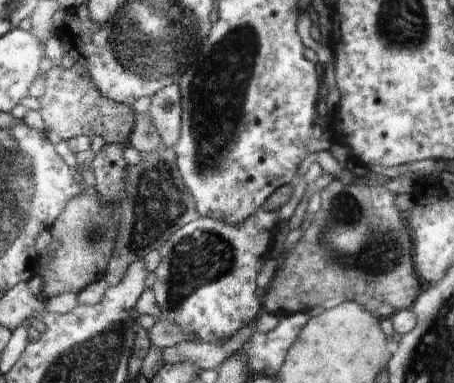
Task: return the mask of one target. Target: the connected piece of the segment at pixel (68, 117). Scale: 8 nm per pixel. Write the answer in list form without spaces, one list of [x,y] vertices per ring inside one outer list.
[[[74,63],[69,69],[61,65],[52,66],[43,74],[43,78],[44,95],[38,97],[38,101],[40,101],[40,115],[47,130],[56,133],[62,141],[78,137],[78,135],[86,135],[90,138],[98,135],[106,144],[128,144],[130,134],[134,129],[132,108],[104,97],[94,85],[84,66],[78,63]]]

